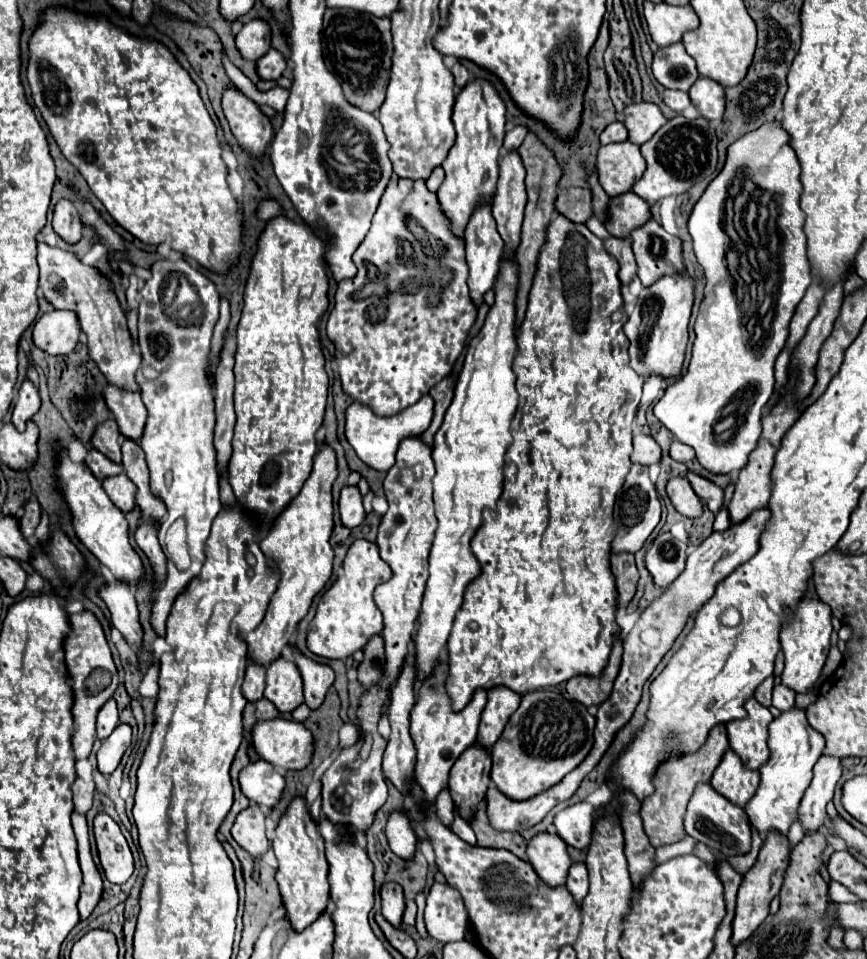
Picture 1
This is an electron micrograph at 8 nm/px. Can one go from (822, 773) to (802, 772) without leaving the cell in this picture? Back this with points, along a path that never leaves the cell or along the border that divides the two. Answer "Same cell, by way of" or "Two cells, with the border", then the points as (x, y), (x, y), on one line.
Two cells, with the border (798, 819), (799, 804), (805, 795), (806, 789), (811, 785), (813, 768), (823, 755)

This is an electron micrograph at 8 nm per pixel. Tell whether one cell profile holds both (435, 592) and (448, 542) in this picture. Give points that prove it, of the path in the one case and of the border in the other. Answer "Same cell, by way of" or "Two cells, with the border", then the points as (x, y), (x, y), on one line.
Same cell, by way of (434, 567)

